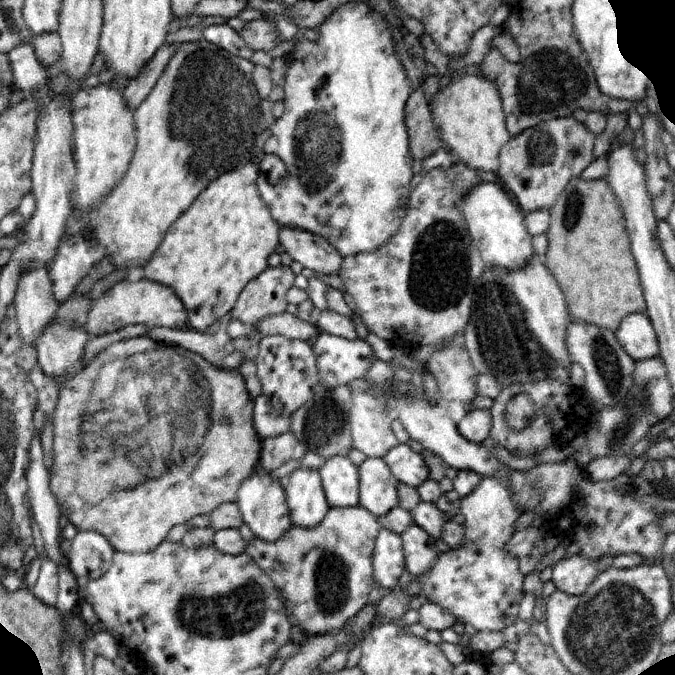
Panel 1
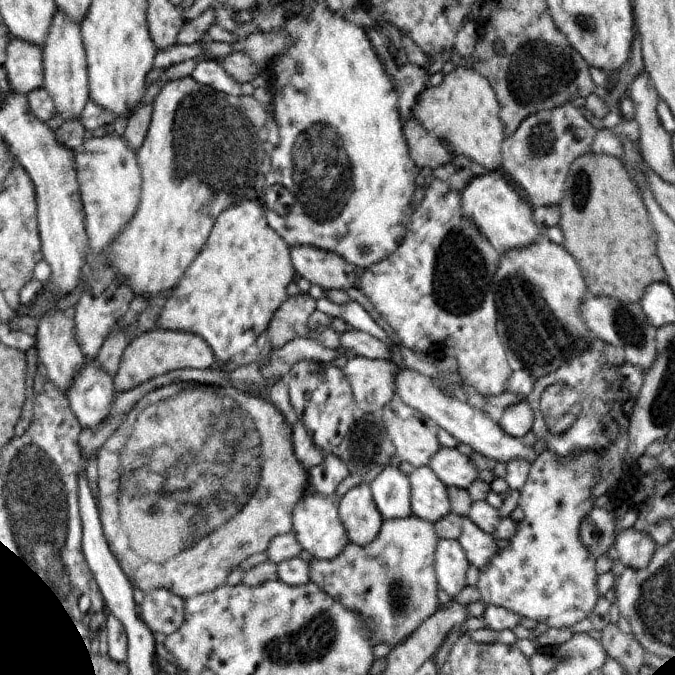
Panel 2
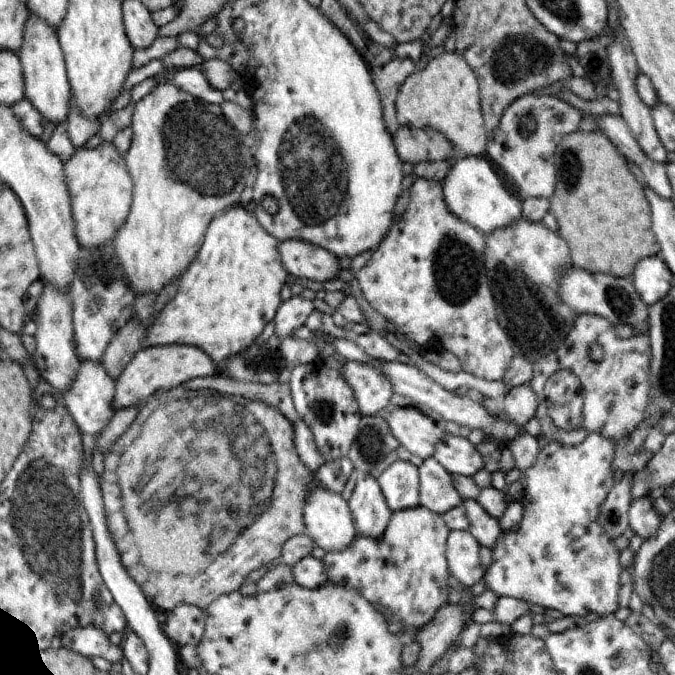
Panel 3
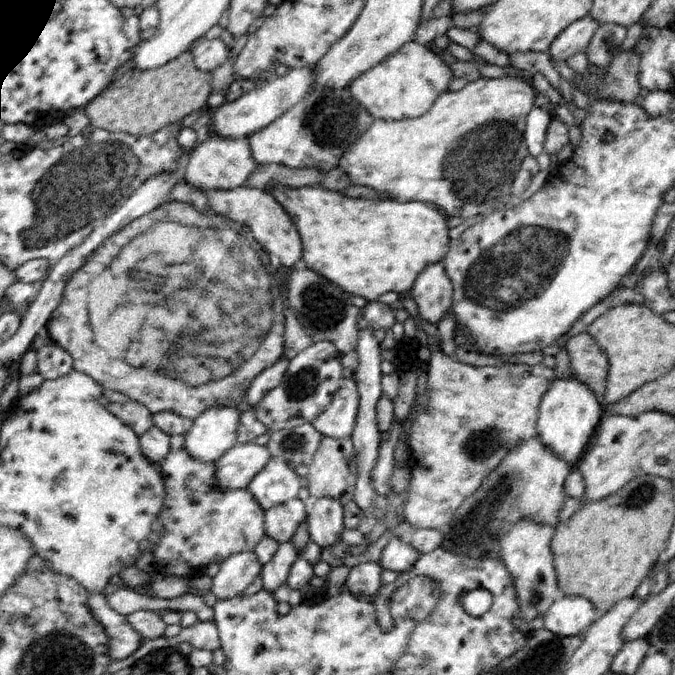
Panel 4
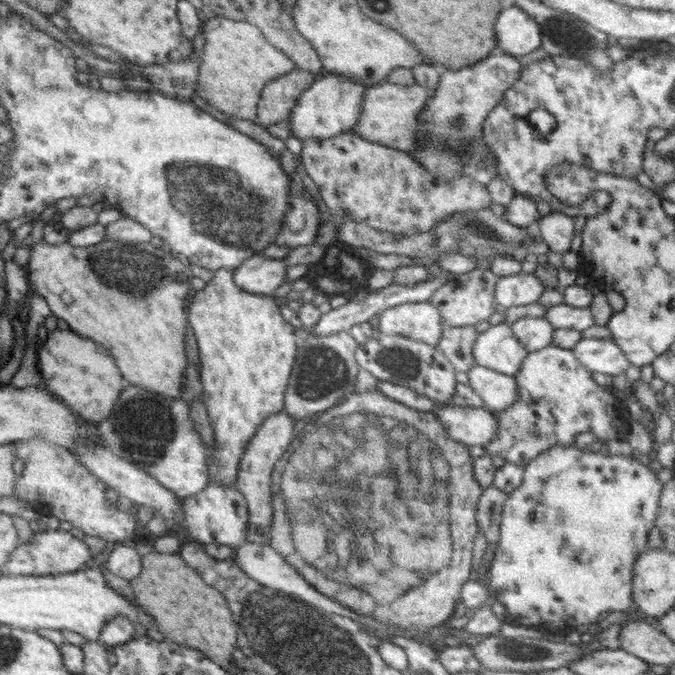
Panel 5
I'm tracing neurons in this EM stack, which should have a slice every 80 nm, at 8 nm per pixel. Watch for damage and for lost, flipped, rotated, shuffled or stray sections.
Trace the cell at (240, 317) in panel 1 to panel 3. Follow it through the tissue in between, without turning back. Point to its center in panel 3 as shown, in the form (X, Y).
(296, 309)

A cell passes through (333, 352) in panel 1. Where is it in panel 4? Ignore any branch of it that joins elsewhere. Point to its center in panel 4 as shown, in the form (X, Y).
(337, 421)

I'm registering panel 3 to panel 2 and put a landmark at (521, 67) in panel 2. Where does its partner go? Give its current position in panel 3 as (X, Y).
(502, 55)

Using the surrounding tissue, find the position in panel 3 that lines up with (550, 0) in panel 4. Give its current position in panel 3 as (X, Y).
(89, 17)

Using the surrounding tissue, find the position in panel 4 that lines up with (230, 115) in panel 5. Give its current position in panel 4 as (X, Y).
(595, 313)

